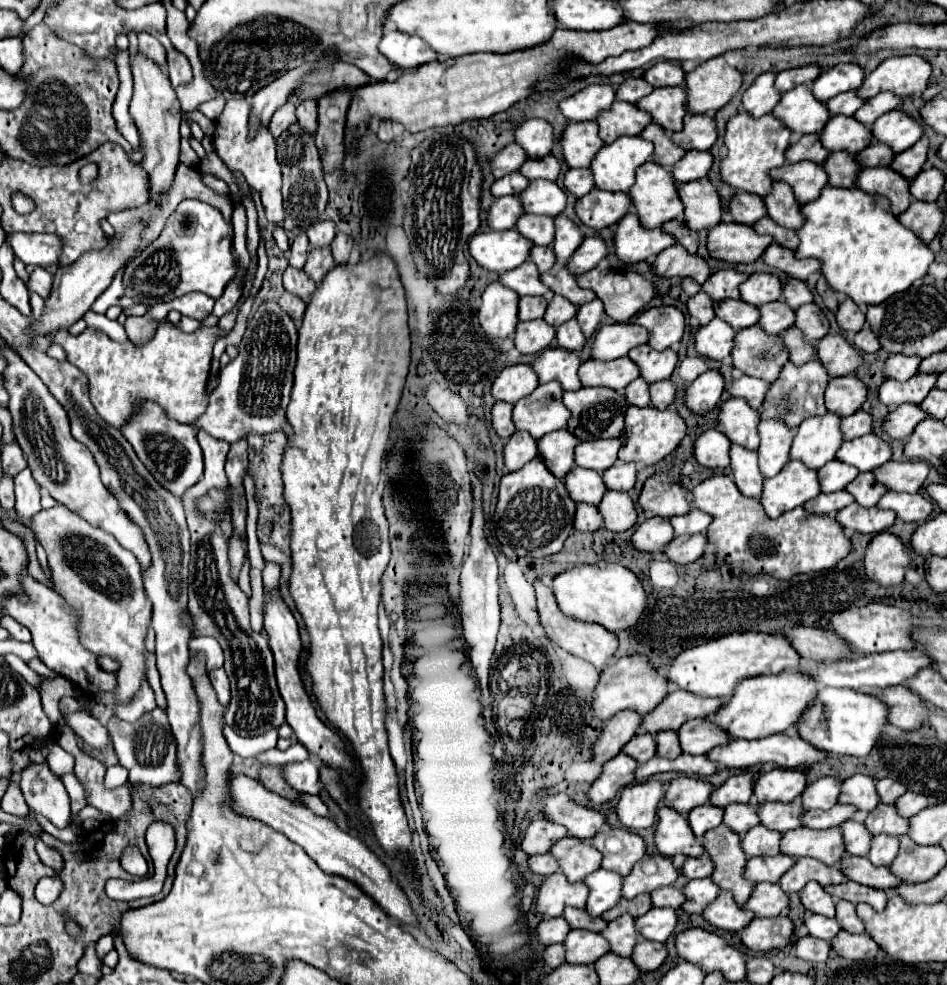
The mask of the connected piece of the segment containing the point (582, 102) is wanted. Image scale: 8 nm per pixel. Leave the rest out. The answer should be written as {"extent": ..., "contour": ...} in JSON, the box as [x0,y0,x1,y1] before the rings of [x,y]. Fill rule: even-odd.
{"extent":[559,84,615,120],"contour":[[[591,84],[559,104],[569,120],[595,120],[615,102],[615,88],[609,84]]]}

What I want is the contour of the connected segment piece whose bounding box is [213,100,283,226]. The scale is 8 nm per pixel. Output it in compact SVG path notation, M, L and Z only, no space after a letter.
M227 100L223 114L217 120L217 132L213 136L215 152L227 164L229 170L241 170L249 186L261 194L267 222L281 226L283 220L283 196L281 196L281 168L275 156L275 138L267 128L259 128L255 140L249 140L249 102L247 100Z

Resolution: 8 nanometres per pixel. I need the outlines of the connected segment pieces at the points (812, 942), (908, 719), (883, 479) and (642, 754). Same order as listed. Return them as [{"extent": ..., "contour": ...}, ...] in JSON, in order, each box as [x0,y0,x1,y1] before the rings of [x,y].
[{"extent":[795,936,831,962],"contour":[[[805,936],[795,942],[795,954],[807,962],[825,962],[831,954],[829,942],[815,938],[815,936]]]},{"extent":[877,686,925,730],"contour":[[[907,686],[885,688],[885,692],[877,692],[877,698],[889,708],[889,724],[901,730],[917,730],[923,724],[925,704]]]},{"extent":[873,460,929,492],"contour":[[[923,460],[905,462],[885,462],[873,470],[875,478],[895,492],[921,492],[929,476],[929,466]]]},{"extent":[621,732,655,764],"contour":[[[639,732],[633,736],[633,740],[629,740],[629,744],[625,744],[621,752],[631,756],[637,764],[643,764],[655,756],[655,738],[647,732]]]}]

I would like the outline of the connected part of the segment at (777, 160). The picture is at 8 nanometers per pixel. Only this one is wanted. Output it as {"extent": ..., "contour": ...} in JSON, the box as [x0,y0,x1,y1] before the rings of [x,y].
{"extent":[721,112,791,198],"contour":[[[747,112],[735,114],[727,122],[725,130],[725,146],[729,152],[725,160],[721,160],[723,182],[765,198],[769,194],[769,188],[773,186],[769,170],[783,164],[785,150],[789,148],[789,144],[791,144],[791,130],[783,122],[775,120],[773,114],[765,114],[761,118],[747,116]]]}

